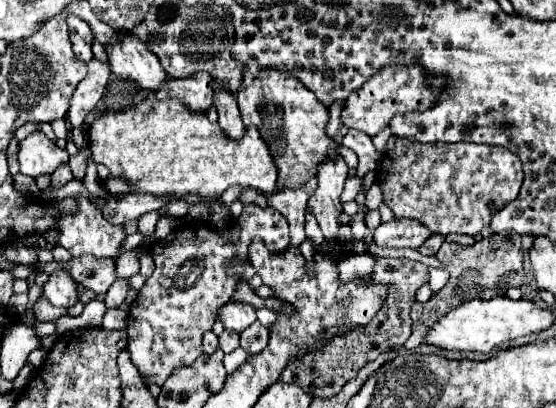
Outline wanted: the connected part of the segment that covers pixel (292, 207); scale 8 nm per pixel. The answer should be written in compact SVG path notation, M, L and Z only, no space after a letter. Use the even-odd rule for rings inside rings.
M311 178L307 184L303 184L301 188L295 190L285 190L279 194L271 194L267 198L267 204L275 210L279 210L291 228L291 248L297 248L303 240L305 240L305 208L307 208L307 200L309 196L313 196L317 188L317 180Z

